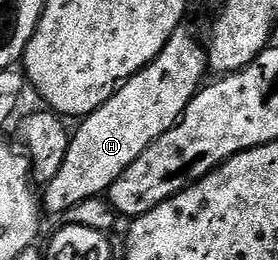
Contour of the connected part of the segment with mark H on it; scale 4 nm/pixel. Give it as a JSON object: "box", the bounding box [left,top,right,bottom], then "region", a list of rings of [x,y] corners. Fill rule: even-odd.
{"box":[44,25,208,217],"region":[[[186,25],[177,27],[162,52],[143,71],[138,71],[126,80],[113,97],[104,101],[104,105],[100,105],[100,109],[85,116],[79,122],[82,124],[78,128],[76,126],[73,128],[68,145],[68,157],[64,157],[60,173],[56,173],[56,177],[52,177],[52,181],[44,187],[46,191],[44,207],[47,212],[50,210],[52,214],[62,217],[67,211],[80,205],[80,201],[105,196],[110,186],[120,177],[120,173],[124,173],[124,169],[128,169],[128,165],[132,165],[132,161],[136,161],[136,157],[140,157],[140,153],[144,153],[148,145],[152,145],[161,135],[168,133],[168,129],[172,129],[182,118],[186,106],[198,94],[207,78],[205,75],[208,75],[207,48],[203,40],[201,43],[196,36],[190,35],[188,27]]]}

